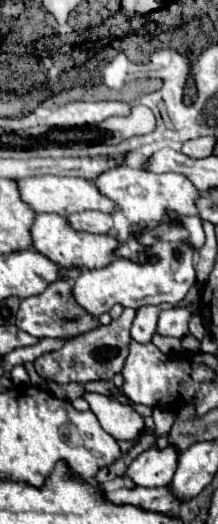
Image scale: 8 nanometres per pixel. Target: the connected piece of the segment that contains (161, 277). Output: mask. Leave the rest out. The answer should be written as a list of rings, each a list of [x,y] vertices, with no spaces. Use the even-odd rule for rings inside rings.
[[[156,240],[146,250],[154,262],[126,262],[126,258],[118,258],[100,270],[84,270],[76,280],[72,292],[76,302],[90,312],[92,316],[100,316],[112,308],[112,304],[122,304],[128,308],[142,308],[164,302],[180,302],[188,290],[196,284],[196,268],[194,254],[196,250],[184,240]]]

